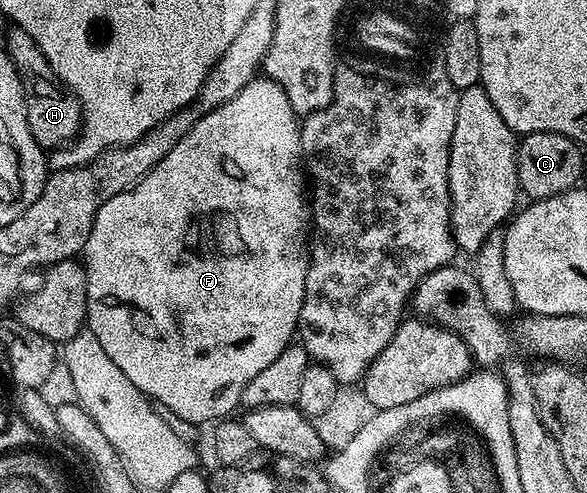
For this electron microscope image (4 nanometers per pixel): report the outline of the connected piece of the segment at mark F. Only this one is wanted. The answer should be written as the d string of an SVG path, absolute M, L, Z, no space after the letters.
M257 77L252 83L245 85L245 89L241 89L241 93L237 93L237 97L233 97L233 101L229 101L225 105L213 109L205 117L201 117L197 121L197 125L193 125L193 129L189 129L189 133L185 133L185 137L181 137L181 141L177 141L177 145L173 145L173 149L169 149L167 156L140 183L133 185L125 193L117 193L117 197L109 197L109 201L105 201L105 205L101 205L101 209L97 209L97 217L93 221L91 232L81 252L81 262L87 268L86 326L93 333L93 337L97 337L97 341L101 341L101 349L105 349L105 353L109 353L111 360L117 364L117 369L121 369L121 373L125 373L125 377L129 377L129 381L133 381L133 385L137 385L137 389L141 389L143 395L150 400L164 404L177 417L181 417L185 421L193 421L196 425L204 425L203 423L211 425L216 421L228 418L234 412L231 410L235 406L237 408L240 406L245 393L245 385L249 385L249 381L253 381L253 377L257 377L257 373L263 372L279 356L281 349L285 349L296 338L301 309L307 292L309 236L313 231L309 191L305 186L305 164L301 158L299 145L300 126L301 123L295 114L295 110L289 105L289 97L285 97L285 89L281 89L281 85L277 85L269 78Z

